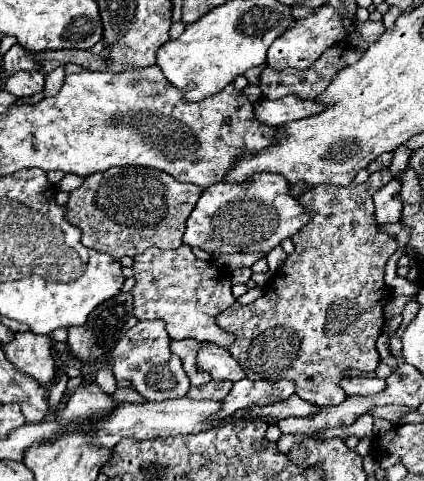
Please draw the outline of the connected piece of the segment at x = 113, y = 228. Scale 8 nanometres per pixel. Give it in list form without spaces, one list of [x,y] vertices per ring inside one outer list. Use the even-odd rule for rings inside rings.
[[[134,166],[114,168],[86,176],[84,184],[70,192],[66,218],[82,230],[84,246],[106,252],[114,258],[138,256],[152,246],[174,250],[182,246],[186,220],[202,190],[202,186],[178,182],[162,170]]]

